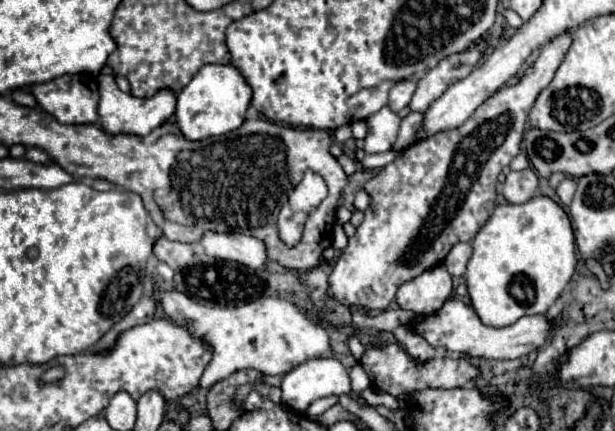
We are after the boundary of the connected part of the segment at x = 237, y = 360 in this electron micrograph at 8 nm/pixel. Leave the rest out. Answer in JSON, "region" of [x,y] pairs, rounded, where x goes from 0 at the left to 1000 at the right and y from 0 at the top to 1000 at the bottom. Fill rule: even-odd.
{"region":[[[257,652],[247,657],[244,680],[280,745],[302,754],[315,782],[345,796],[348,828],[325,875],[325,898],[332,903],[341,903],[351,884],[387,856],[413,852],[429,870],[462,870],[491,838],[527,828],[533,819],[533,773],[462,694],[423,689],[420,698],[390,712],[335,712],[293,675],[267,675]]]}

